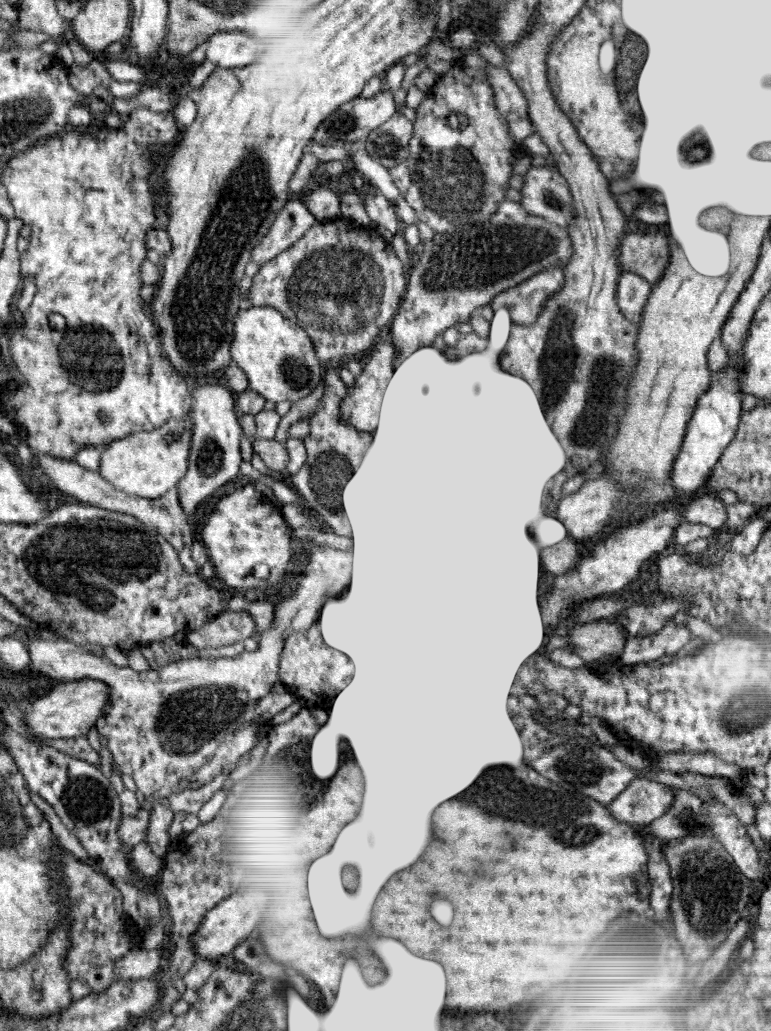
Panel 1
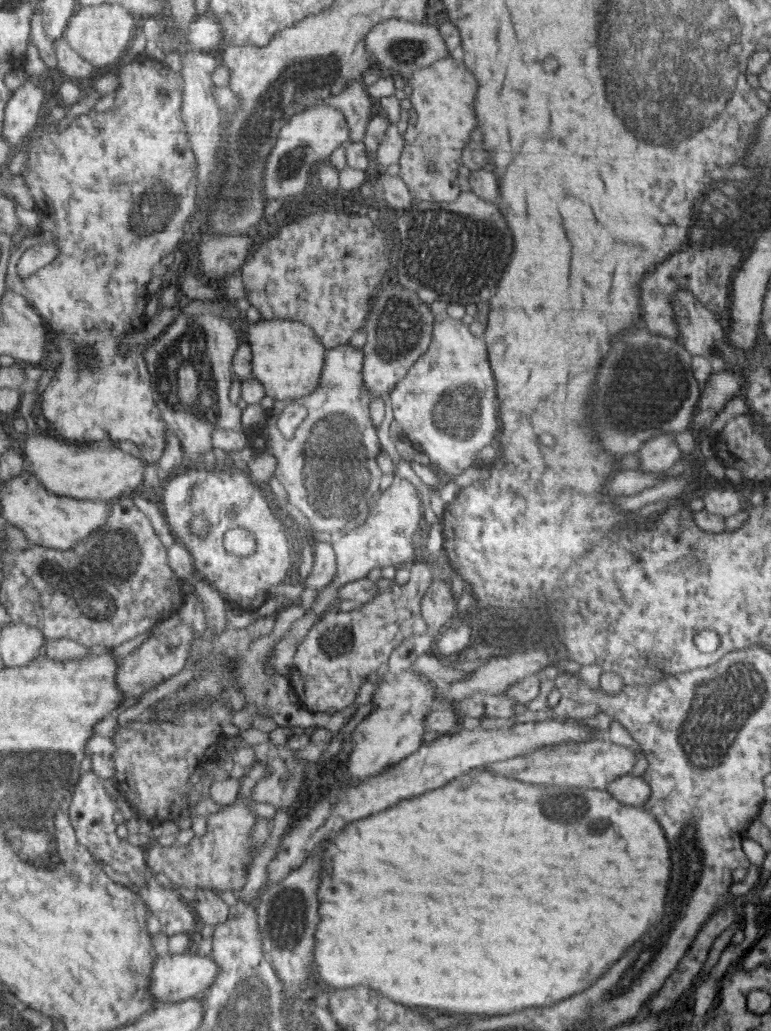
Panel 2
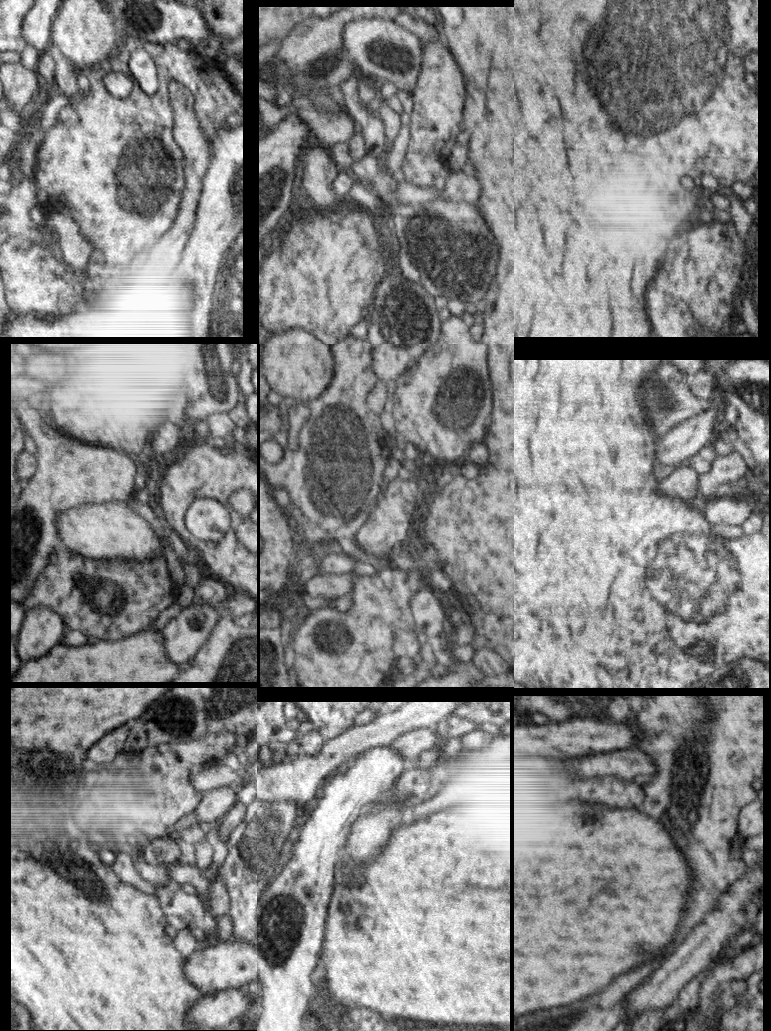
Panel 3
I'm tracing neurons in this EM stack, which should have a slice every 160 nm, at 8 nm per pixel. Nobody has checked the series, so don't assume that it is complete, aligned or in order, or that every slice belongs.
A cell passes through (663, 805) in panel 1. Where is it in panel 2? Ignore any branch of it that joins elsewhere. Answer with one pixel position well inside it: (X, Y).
(631, 790)

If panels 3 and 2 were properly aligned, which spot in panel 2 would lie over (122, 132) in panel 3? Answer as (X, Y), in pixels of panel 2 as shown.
(137, 139)

